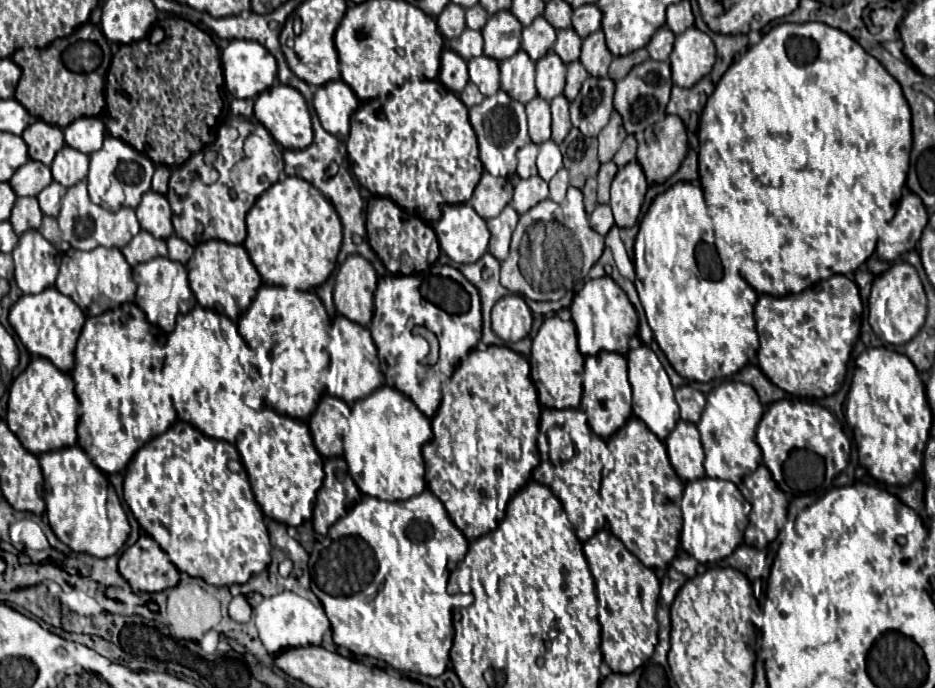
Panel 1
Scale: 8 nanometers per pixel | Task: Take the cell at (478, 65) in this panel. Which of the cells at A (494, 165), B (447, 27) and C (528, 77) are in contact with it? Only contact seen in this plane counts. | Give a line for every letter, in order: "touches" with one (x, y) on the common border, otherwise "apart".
A: touches (492, 94)
B: apart
C: touches (499, 75)

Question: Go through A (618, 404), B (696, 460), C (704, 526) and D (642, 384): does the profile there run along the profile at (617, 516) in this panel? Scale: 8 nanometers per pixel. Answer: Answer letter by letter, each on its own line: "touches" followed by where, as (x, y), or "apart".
A: touches (620, 428)
B: touches (672, 464)
C: touches (681, 515)
D: touches (648, 428)

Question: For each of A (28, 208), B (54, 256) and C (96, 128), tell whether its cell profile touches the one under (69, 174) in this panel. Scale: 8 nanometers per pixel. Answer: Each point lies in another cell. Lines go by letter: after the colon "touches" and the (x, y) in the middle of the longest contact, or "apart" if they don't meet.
A: apart
B: apart
C: touches (77, 149)

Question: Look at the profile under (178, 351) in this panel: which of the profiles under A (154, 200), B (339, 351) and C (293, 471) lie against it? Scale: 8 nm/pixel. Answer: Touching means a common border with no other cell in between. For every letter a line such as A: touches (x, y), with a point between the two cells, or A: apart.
A: apart
B: touches (240, 334)
C: touches (244, 382)

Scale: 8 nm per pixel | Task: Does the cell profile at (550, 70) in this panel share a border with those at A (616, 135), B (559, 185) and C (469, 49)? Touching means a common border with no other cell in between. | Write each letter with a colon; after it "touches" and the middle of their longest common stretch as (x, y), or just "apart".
A: apart
B: apart
C: apart

